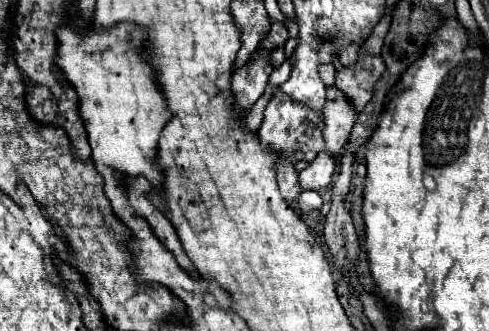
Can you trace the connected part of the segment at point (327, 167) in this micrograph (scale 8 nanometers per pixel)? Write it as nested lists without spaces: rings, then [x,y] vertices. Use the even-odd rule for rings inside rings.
[[[320,152],[316,160],[310,162],[306,170],[300,172],[300,186],[302,190],[322,190],[330,184],[332,174],[336,168],[336,156],[330,156],[330,152]]]

